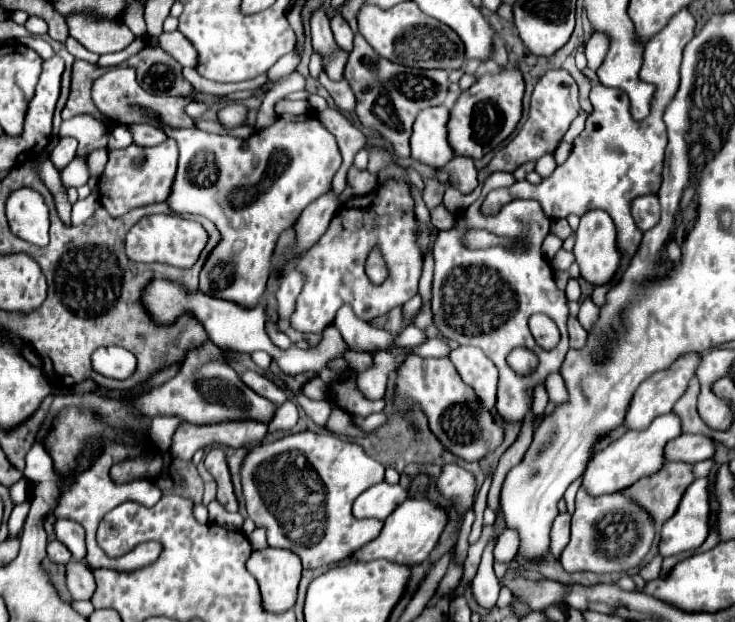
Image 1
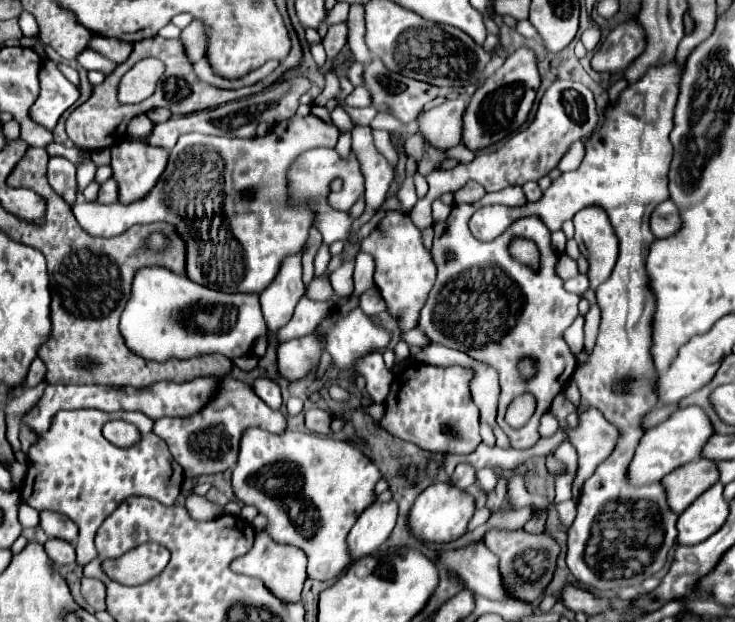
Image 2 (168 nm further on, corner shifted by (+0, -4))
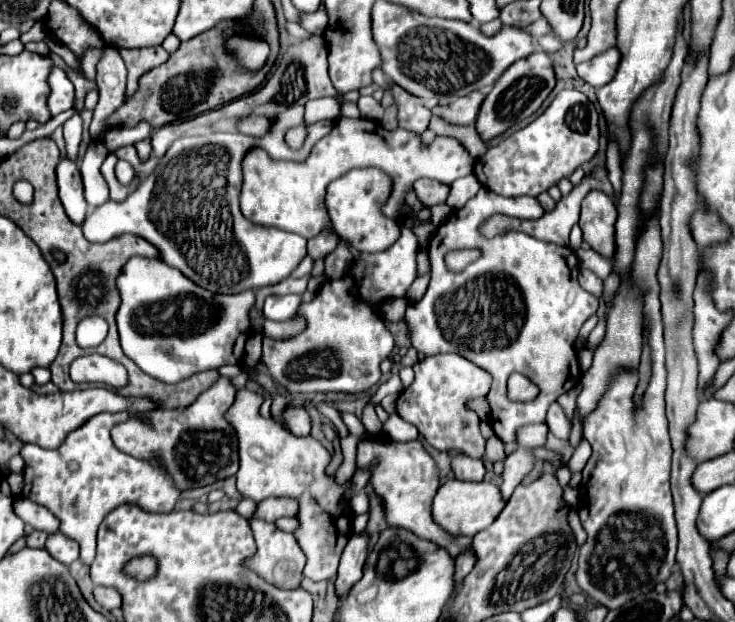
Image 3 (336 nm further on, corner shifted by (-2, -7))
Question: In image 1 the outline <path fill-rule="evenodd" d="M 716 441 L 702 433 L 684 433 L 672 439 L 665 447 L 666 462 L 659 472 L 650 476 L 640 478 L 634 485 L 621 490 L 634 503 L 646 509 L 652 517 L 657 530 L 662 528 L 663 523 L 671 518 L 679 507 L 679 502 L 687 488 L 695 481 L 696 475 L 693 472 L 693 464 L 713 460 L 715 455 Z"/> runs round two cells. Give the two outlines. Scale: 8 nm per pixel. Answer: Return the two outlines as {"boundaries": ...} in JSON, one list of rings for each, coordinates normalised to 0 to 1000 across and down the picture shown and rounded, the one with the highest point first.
{"boundaries":[[[[931,696],[914,706],[905,719],[906,743],[928,741],[947,746],[963,738],[970,740],[974,709],[955,696]]],[[[910,741],[897,759],[871,768],[845,789],[880,820],[894,852],[898,852],[902,841],[918,826],[929,794],[946,768],[943,746]]]]}

